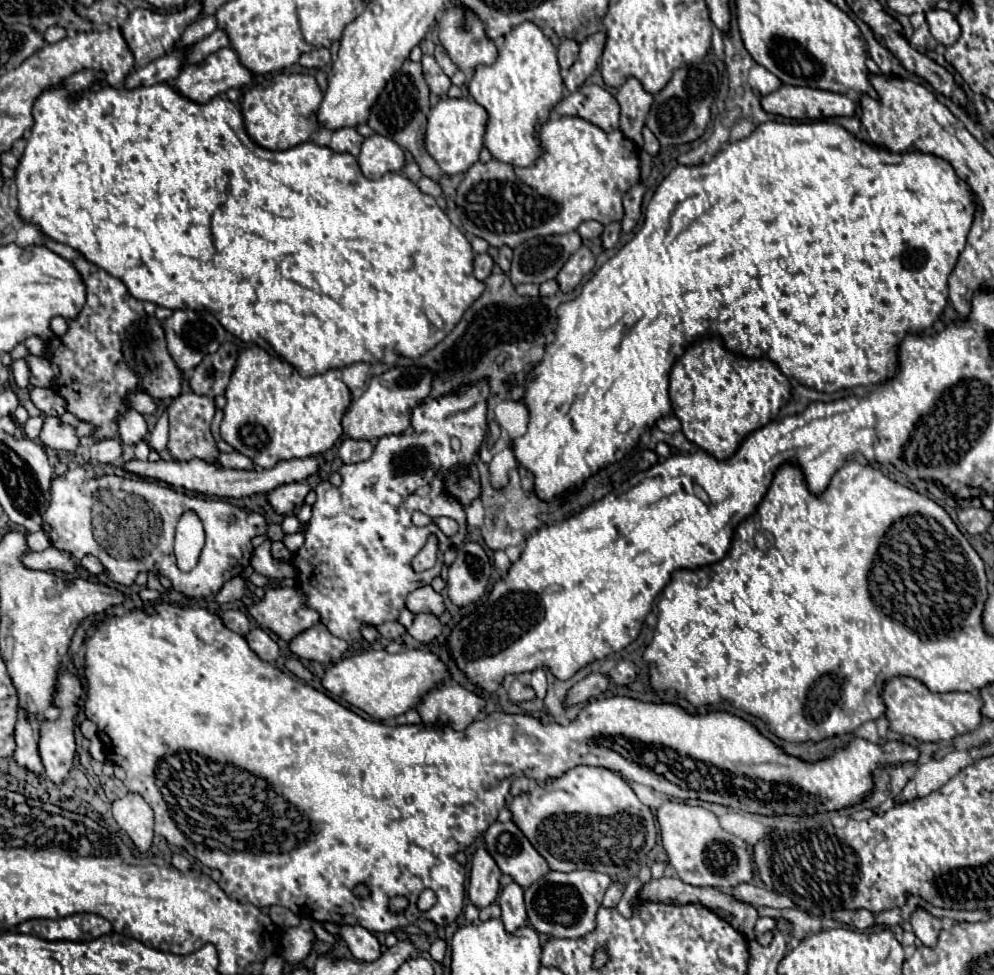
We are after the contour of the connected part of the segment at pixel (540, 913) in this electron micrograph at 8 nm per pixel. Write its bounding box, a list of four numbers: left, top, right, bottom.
[524,869,612,939]

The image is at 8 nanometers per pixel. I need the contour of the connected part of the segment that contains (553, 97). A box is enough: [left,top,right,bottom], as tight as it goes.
[468,23,564,167]

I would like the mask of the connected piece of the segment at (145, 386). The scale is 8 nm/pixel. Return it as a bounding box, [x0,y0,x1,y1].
[122,313,184,401]

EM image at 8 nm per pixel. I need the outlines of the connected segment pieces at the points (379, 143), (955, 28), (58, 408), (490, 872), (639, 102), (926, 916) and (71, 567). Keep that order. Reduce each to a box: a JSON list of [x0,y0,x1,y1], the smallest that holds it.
[[358,135,404,179],[926,9,960,47],[30,387,66,417],[468,849,500,909],[616,77,652,145],[912,911,942,947],[22,547,76,571]]

